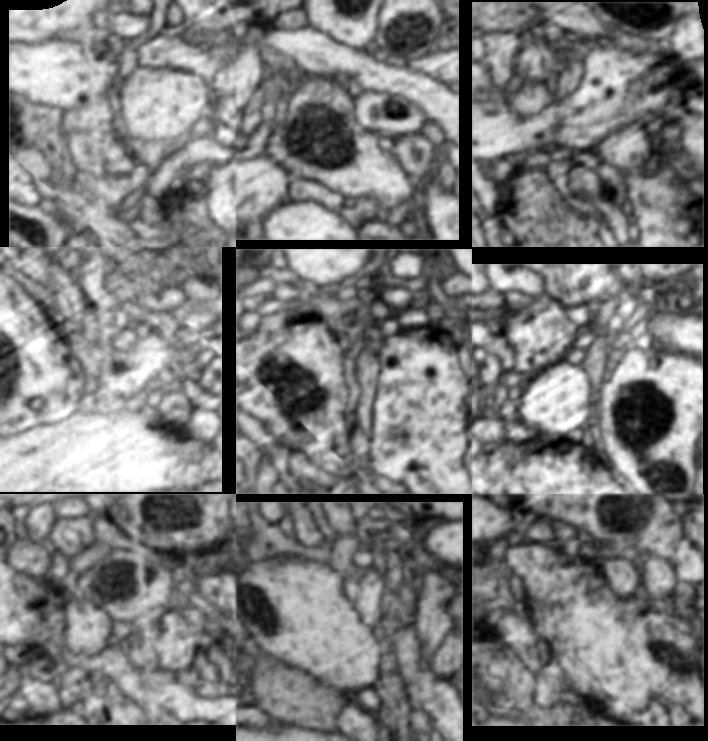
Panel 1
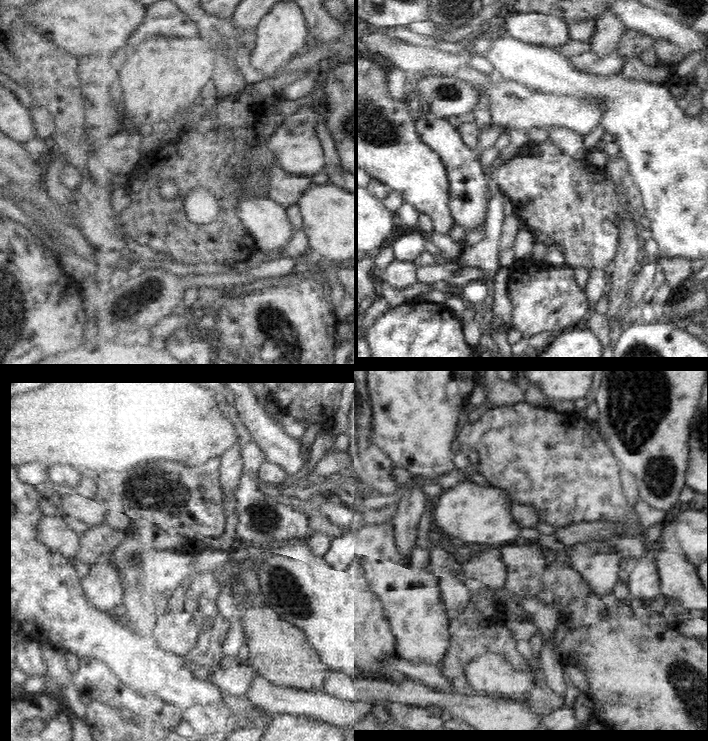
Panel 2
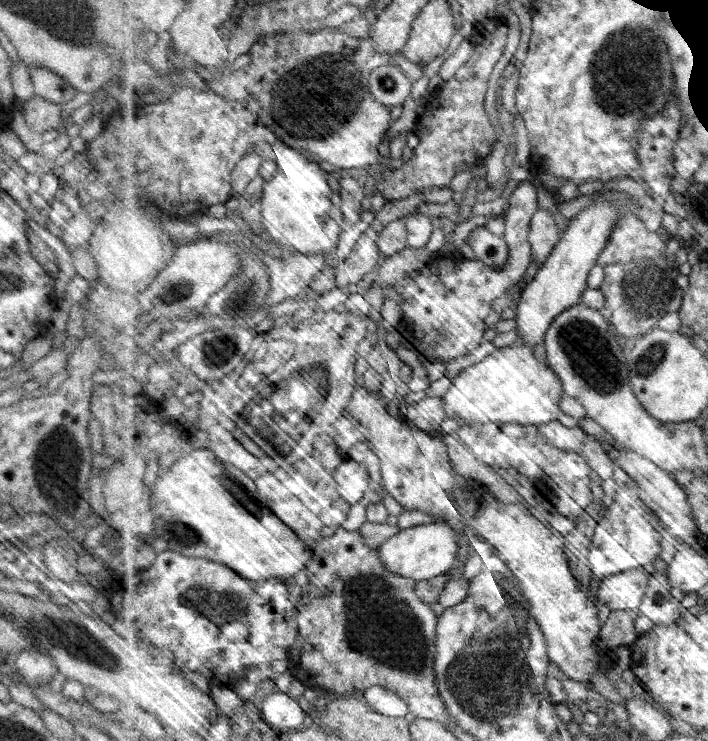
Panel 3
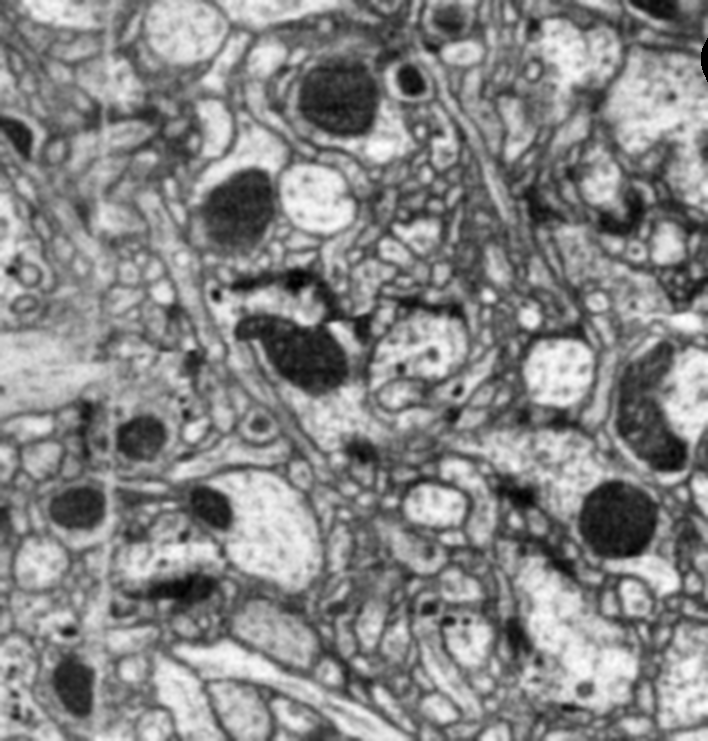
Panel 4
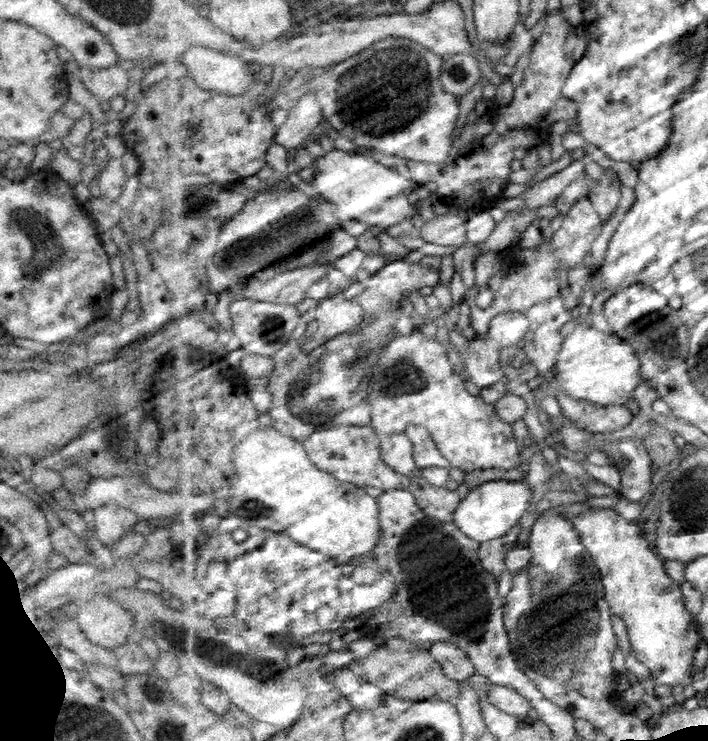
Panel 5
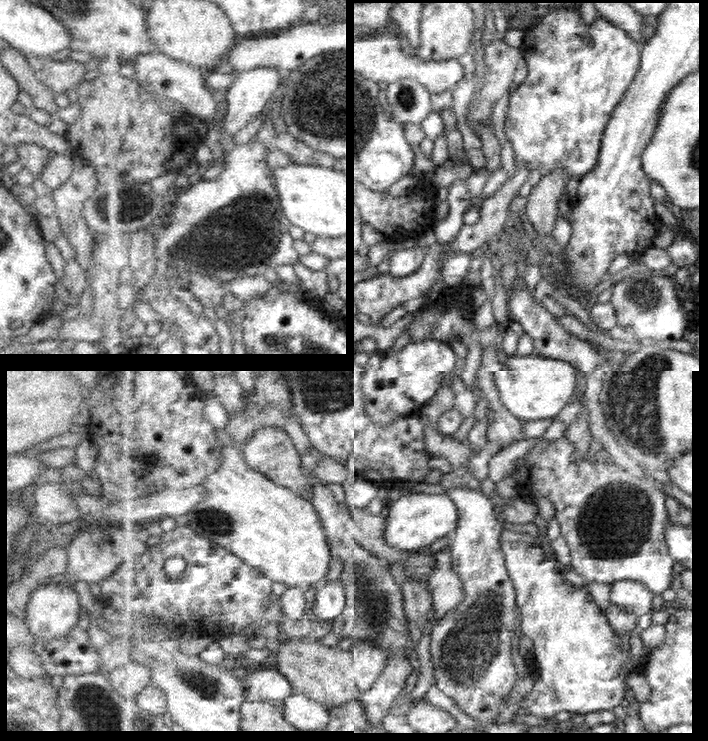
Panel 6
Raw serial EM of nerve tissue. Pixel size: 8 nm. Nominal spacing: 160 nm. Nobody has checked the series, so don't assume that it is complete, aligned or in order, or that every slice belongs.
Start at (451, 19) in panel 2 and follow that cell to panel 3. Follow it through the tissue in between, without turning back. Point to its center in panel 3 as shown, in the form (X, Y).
(435, 29)

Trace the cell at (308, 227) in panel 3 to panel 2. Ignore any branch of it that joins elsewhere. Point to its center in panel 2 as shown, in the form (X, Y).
(340, 226)

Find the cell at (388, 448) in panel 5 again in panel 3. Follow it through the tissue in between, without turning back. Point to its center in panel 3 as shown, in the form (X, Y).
(353, 477)

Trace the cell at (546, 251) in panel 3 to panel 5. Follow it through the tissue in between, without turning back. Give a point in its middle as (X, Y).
(606, 195)

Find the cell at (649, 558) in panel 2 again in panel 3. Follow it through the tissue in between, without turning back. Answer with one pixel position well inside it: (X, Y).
(627, 590)

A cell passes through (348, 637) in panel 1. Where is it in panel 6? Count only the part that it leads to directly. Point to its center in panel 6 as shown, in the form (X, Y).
(268, 527)

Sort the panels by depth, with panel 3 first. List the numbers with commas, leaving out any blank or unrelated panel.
3, 5, 6, 4, 1, 2

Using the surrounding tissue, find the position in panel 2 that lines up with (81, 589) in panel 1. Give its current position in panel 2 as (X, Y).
(88, 566)

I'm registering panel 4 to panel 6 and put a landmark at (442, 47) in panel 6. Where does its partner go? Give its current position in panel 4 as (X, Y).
(441, 26)

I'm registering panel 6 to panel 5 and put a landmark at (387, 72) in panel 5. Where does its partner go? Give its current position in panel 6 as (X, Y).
(328, 77)

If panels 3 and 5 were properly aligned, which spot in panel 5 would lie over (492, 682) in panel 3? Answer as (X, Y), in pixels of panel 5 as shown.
(554, 640)

